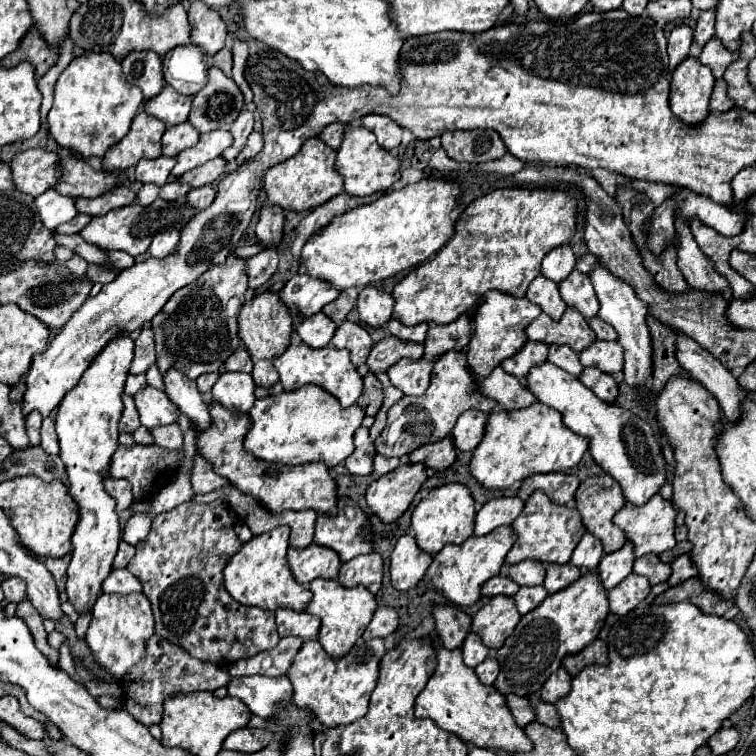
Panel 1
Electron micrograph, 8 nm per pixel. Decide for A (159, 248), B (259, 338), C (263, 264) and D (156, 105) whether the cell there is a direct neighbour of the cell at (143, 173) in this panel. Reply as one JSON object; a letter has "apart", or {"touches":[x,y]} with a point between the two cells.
{"A":"apart","B":"apart","C":"apart","D":"apart"}

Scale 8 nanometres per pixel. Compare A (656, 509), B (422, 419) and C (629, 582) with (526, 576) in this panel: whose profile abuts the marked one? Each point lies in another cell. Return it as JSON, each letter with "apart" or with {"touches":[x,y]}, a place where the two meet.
{"A":"apart","B":"apart","C":"apart"}

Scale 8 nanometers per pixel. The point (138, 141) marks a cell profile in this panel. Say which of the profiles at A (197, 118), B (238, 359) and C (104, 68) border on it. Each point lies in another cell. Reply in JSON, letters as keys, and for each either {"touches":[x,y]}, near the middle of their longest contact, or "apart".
{"A":"apart","B":"apart","C":{"touches":[121,138]}}

